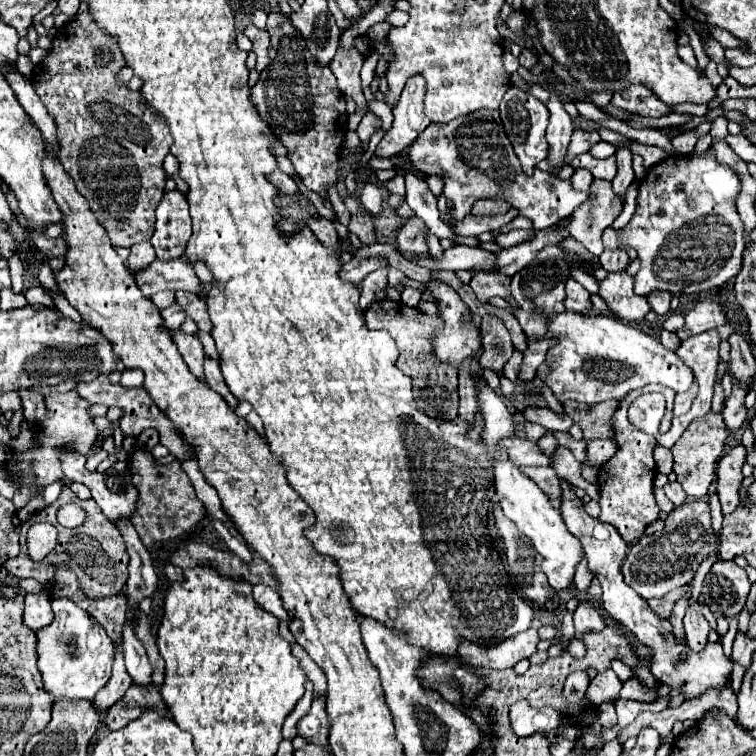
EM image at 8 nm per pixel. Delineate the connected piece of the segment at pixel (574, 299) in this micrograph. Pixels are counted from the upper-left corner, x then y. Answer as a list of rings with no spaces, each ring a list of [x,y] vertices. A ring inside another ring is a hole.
[[[573,278],[567,280],[567,286],[565,286],[565,308],[567,310],[575,310],[575,312],[589,312],[591,310],[591,302],[589,302],[589,292],[579,284],[575,282]]]

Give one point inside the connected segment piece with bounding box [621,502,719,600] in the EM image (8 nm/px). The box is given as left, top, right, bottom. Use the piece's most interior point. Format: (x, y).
(657, 564)

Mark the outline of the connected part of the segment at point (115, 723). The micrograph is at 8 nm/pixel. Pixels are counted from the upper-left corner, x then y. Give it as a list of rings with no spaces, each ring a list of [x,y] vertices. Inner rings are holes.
[[[133,684],[127,690],[127,694],[119,702],[115,702],[115,706],[111,706],[107,710],[105,724],[111,730],[117,730],[117,728],[127,726],[131,720],[139,718],[147,710],[155,710],[155,712],[171,718],[171,712],[167,710],[167,704],[163,702],[159,688],[155,684],[147,684],[147,686]]]

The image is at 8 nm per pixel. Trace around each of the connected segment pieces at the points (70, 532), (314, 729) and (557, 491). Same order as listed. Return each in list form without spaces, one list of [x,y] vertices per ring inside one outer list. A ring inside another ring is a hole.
[[[65,486],[61,490],[59,498],[51,506],[39,510],[39,514],[33,514],[27,522],[21,524],[21,536],[23,538],[25,538],[29,526],[35,524],[35,522],[53,524],[59,530],[59,542],[47,554],[45,560],[33,562],[27,554],[27,546],[25,546],[25,540],[23,540],[19,556],[13,558],[13,560],[7,560],[3,564],[11,576],[15,576],[15,578],[35,578],[41,584],[47,584],[47,582],[51,582],[51,574],[55,574],[55,566],[59,566],[59,562],[67,562],[67,566],[71,566],[71,570],[75,570],[75,576],[79,578],[79,586],[89,598],[107,598],[109,594],[121,594],[123,592],[125,582],[127,582],[129,554],[125,550],[125,542],[123,542],[119,530],[115,528],[115,524],[107,522],[107,516],[99,510],[99,506],[93,498],[91,500],[77,500],[75,494],[69,490],[69,486]],[[67,502],[77,502],[85,510],[85,514],[87,514],[85,524],[81,524],[77,528],[65,528],[57,522],[57,510],[61,508],[61,504],[67,504]]]
[[[319,696],[313,700],[311,710],[299,720],[297,732],[299,732],[299,736],[307,738],[313,744],[327,746],[329,720],[327,720],[327,712],[325,712],[325,696]]]
[[[541,466],[541,468],[521,468],[523,474],[527,474],[531,480],[537,482],[537,486],[551,498],[551,500],[561,500],[561,480],[557,478],[555,470],[551,466]]]

